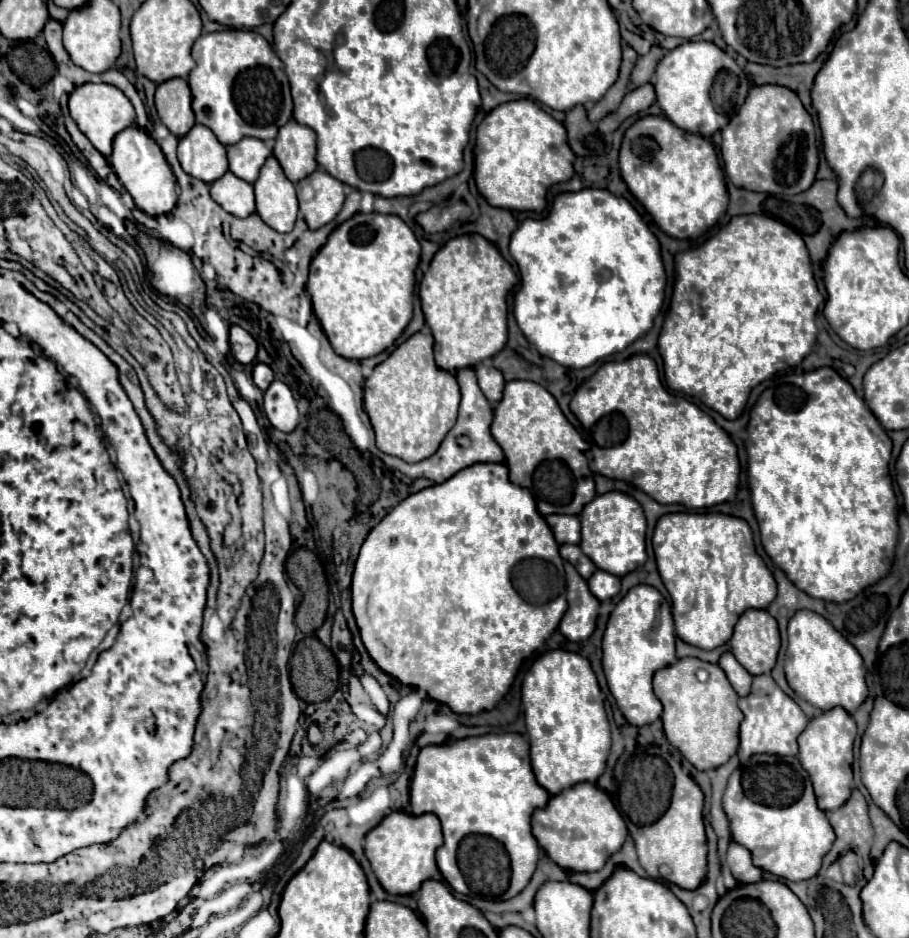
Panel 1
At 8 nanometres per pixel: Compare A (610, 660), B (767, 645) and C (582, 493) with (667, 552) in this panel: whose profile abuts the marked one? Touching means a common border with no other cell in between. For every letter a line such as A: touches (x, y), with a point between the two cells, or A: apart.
A: touches (673, 621)
B: touches (740, 617)
C: apart

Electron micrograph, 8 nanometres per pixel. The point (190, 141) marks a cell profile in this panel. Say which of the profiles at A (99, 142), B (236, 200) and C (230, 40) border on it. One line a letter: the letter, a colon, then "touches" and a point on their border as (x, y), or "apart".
A: apart
B: touches (219, 178)
C: touches (214, 134)

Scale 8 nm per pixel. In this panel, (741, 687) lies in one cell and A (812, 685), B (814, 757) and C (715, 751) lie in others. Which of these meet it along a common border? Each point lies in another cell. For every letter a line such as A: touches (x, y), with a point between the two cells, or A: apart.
A: apart
B: apart
C: touches (728, 680)

